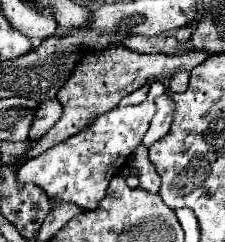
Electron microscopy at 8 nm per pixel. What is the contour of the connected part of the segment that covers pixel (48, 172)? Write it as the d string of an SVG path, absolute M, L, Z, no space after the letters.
M154 82L150 86L148 98L142 104L114 108L114 112L100 116L88 128L84 128L84 132L78 132L66 142L52 146L38 158L28 160L16 172L18 184L36 184L46 192L52 204L68 202L80 206L82 210L98 208L100 200L106 196L106 188L112 176L116 176L122 170L122 166L130 158L130 152L134 152L134 148L142 142L150 120L156 114L154 100L160 94L164 94L162 82Z

